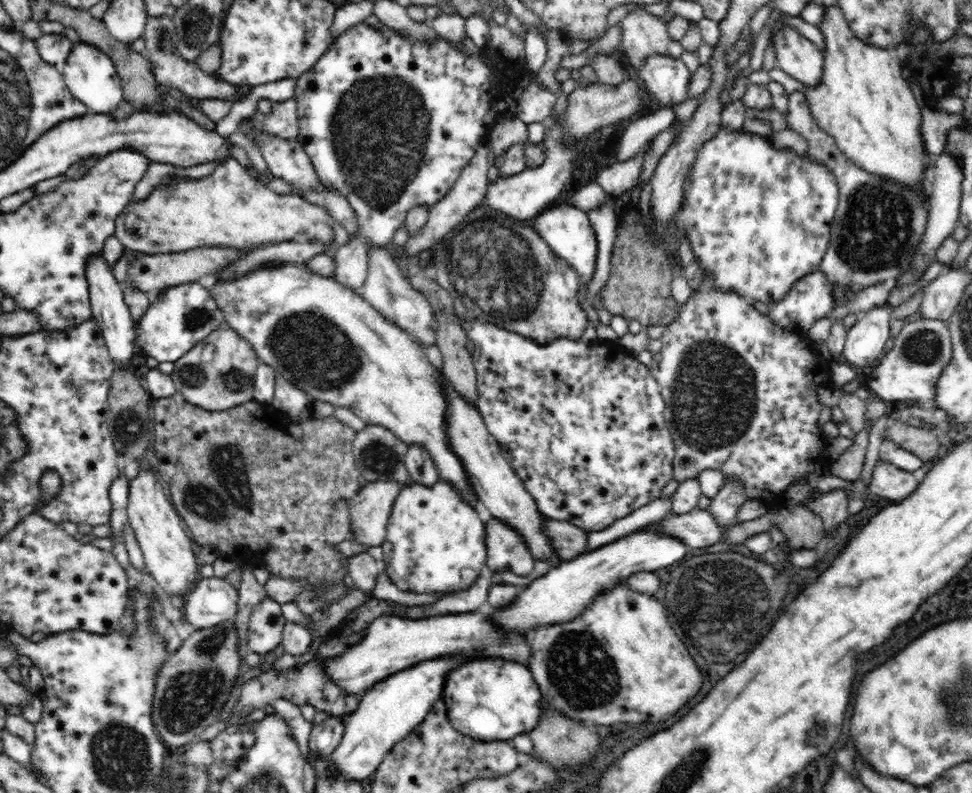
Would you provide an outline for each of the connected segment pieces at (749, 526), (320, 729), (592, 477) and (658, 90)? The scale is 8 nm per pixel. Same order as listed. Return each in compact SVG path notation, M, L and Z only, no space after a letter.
M798 504L780 510L769 510L754 520L731 525L722 542L742 544L750 536L769 532L772 527L778 527L786 535L785 545L789 552L815 549L824 535L820 515Z
M328 716L311 728L308 746L318 755L330 756L344 736L344 721L340 717Z
M467 318L466 321L460 322L460 325L464 327L468 339L474 342L471 357L477 378L477 408L485 420L488 431L500 443L500 451L509 460L512 469L520 477L527 491L534 497L542 515L549 519L573 524L586 532L602 531L612 526L619 518L624 518L637 508L642 508L661 497L660 492L673 478L675 458L673 439L664 419L666 404L660 394L660 385L652 376L650 368L638 362L634 356L628 355L618 340L606 343L597 338L594 342L586 344L581 339L556 337L556 340L549 344L539 345L516 332L476 318Z
M648 56L644 66L637 70L649 94L664 106L674 107L687 100L687 86L692 72L681 58Z

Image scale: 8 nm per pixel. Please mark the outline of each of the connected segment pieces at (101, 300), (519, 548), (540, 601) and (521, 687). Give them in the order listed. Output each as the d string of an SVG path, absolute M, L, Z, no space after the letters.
M92 255L87 260L85 275L88 281L92 318L103 332L110 357L115 367L130 368L128 364L135 363L135 327L131 312L123 297L123 285L116 281L108 262L100 255Z
M491 517L485 524L487 546L487 573L508 570L518 576L526 576L534 570L534 557L522 536L504 523Z
M642 527L619 540L546 570L546 574L533 580L512 604L490 614L490 619L504 629L530 636L533 628L538 625L566 623L575 619L598 593L611 589L620 581L626 581L632 573L656 571L683 560L686 554L688 545L678 538L657 534L652 527Z
M504 657L474 659L468 664L460 664L452 669L443 688L442 699L446 705L447 717L450 724L462 735L482 740L510 740L519 734L528 734L540 718L540 690L530 676L523 663L516 664L516 660L506 660Z

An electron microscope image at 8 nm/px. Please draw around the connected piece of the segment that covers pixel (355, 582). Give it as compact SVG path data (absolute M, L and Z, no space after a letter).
M365 549L359 554L349 556L348 559L347 581L351 586L364 591L368 598L372 598L376 578L385 570L384 560L376 561Z

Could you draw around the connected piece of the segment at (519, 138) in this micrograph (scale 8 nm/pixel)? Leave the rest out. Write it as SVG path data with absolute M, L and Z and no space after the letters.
M515 116L501 117L489 135L491 151L495 158L504 154L507 149L517 143L523 143L528 138L527 126Z

